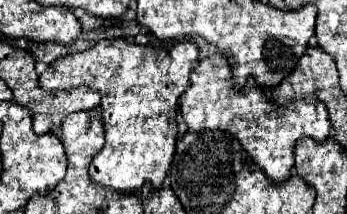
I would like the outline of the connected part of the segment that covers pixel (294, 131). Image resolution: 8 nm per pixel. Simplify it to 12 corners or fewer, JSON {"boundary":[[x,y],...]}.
{"boundary":[[214,53],[180,97],[188,131],[234,135],[272,183],[330,135],[318,99],[282,107]]}

